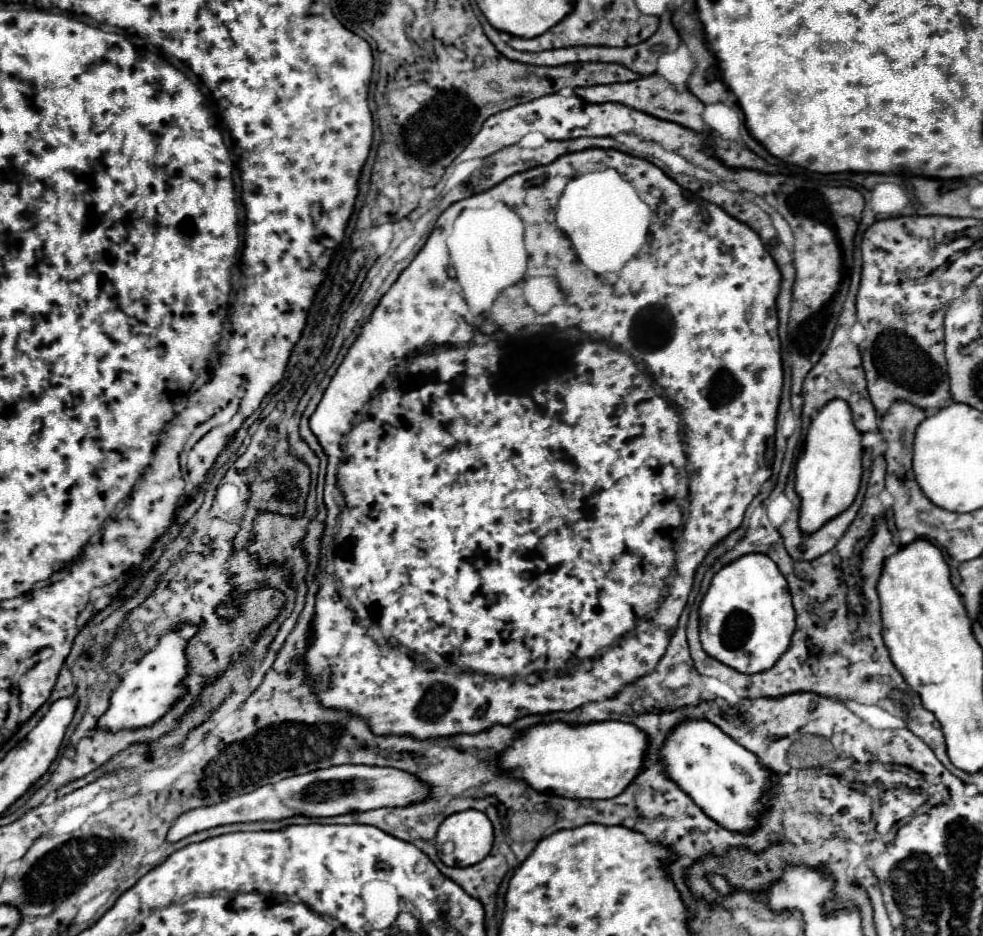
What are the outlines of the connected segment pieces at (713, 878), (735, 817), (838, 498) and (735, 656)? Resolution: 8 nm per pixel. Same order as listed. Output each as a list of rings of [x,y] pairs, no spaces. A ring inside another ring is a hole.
[[[708,875],[708,883],[720,893],[720,895],[732,895],[734,887],[728,883],[724,875]]]
[[[688,719],[668,733],[660,747],[660,759],[668,779],[690,795],[708,817],[730,831],[752,831],[758,819],[756,815],[762,811],[762,797],[768,791],[770,779],[770,771],[760,765],[754,753],[740,747],[714,723]]]
[[[834,399],[824,405],[812,419],[806,433],[804,451],[796,463],[794,489],[800,497],[800,531],[802,535],[816,533],[830,519],[846,511],[860,487],[862,479],[862,445],[860,431],[852,423],[852,413],[848,403]]]
[[[748,553],[714,573],[700,603],[700,641],[704,651],[740,673],[770,669],[790,647],[794,607],[788,583],[768,555]]]

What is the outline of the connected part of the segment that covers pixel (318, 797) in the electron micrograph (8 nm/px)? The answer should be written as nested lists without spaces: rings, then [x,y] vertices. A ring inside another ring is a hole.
[[[338,765],[328,769],[310,771],[304,775],[294,775],[282,779],[280,783],[258,787],[248,795],[238,795],[208,807],[196,807],[196,811],[186,811],[168,829],[166,841],[174,843],[192,833],[212,829],[228,823],[246,821],[280,821],[294,815],[304,817],[332,817],[342,813],[358,813],[380,807],[406,807],[414,801],[422,801],[428,795],[428,785],[424,785],[416,775],[410,775],[392,767],[368,767],[368,765]]]

